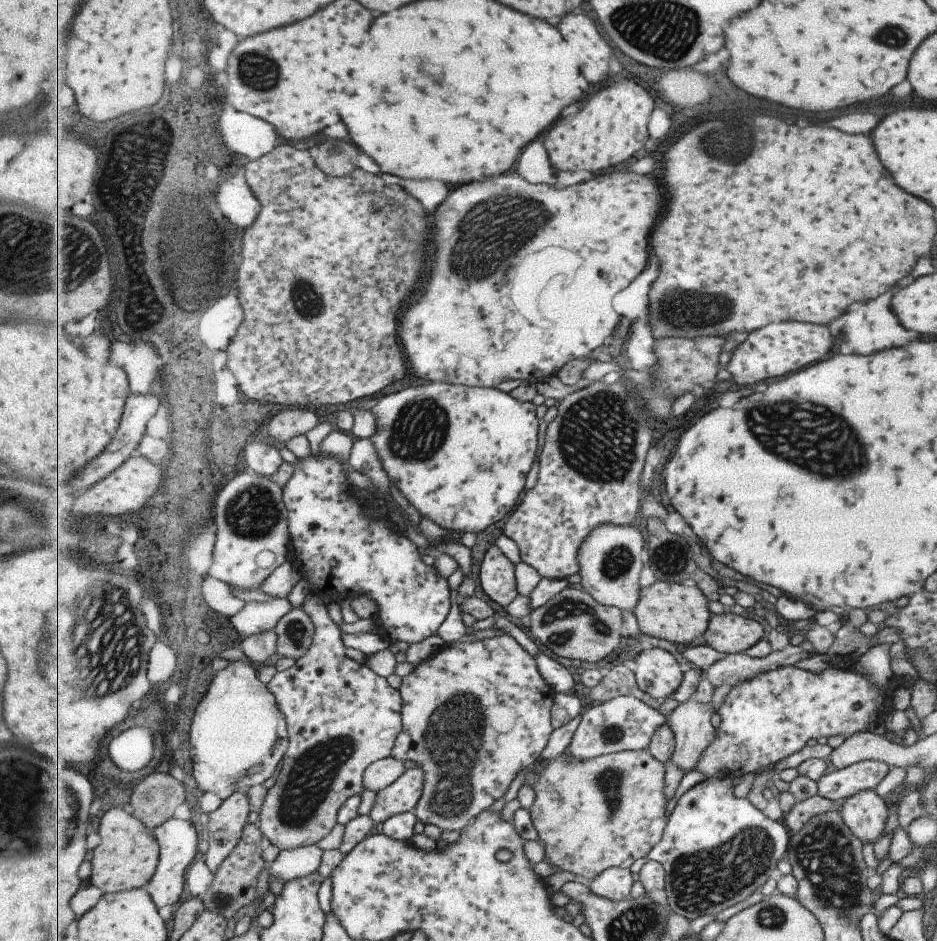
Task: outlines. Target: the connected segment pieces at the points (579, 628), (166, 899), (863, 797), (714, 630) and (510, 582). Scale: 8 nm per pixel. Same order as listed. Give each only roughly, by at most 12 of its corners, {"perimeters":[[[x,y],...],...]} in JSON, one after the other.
{"perimeters":[[[579,588],[530,614],[535,640],[599,662],[621,644],[623,614]],[[190,820],[153,830],[162,848],[145,888],[159,908],[177,904],[197,842]],[[872,790],[841,801],[846,827],[863,844],[884,835],[887,807]],[[725,612],[712,615],[702,641],[725,655],[764,638],[759,622]],[[495,545],[479,578],[505,609],[519,595],[516,564]]]}

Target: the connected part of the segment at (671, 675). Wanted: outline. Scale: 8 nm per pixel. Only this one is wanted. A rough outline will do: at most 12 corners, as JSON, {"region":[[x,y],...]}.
{"region":[[645,645],[635,661],[639,688],[671,698],[686,669],[667,650]]}

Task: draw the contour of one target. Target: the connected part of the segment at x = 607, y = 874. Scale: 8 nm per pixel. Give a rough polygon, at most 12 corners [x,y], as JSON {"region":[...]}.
{"region":[[623,867],[609,868],[589,888],[612,900],[631,899],[633,876]]}

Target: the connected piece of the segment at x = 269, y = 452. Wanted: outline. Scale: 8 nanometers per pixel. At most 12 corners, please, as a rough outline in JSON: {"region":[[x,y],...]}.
{"region":[[259,439],[249,442],[247,470],[272,478],[284,464],[280,450]]}

